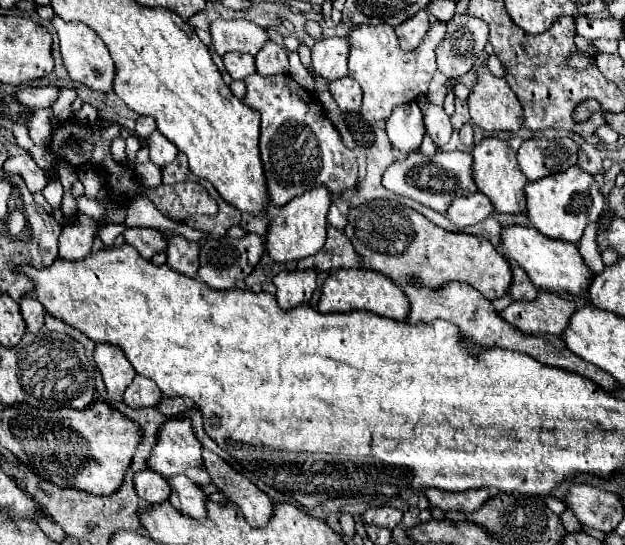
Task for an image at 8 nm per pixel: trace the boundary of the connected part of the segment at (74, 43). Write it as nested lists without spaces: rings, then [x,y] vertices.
[[[58,16],[52,20],[52,24],[56,28],[56,34],[60,40],[60,56],[64,60],[64,66],[70,78],[86,84],[92,90],[110,92],[112,80],[114,80],[114,62],[110,58],[106,44],[98,38],[98,34],[94,34],[94,30],[90,30],[84,22],[64,22]]]

